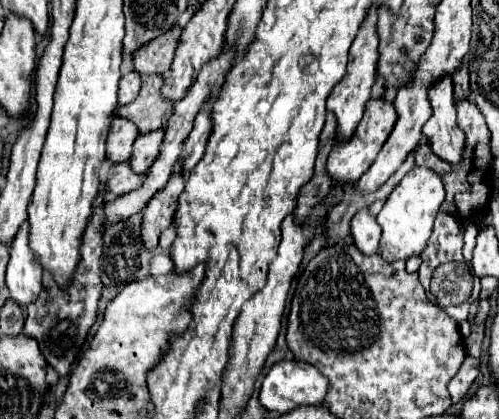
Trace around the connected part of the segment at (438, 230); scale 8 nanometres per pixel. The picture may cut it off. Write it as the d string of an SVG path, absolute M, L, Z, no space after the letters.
M443 210L437 214L435 230L427 242L427 248L421 252L421 268L419 268L419 282L429 292L431 272L449 260L463 260L463 224L453 214L445 214Z

